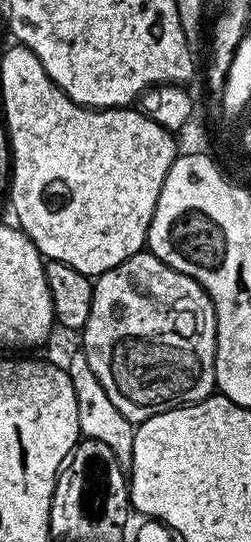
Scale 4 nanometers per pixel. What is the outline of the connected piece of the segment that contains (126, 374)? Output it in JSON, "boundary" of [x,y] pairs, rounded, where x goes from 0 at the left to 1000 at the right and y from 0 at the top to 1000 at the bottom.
{"boundary":[[[562,463],[470,485],[438,500],[398,506],[378,513],[367,530],[367,565],[359,566],[359,589],[343,589],[327,609],[327,646],[355,664],[363,685],[390,696],[390,705],[438,732],[438,738],[470,758],[530,780],[554,780],[598,773],[614,766],[653,762],[665,755],[697,755],[705,747],[757,747],[769,740],[817,740],[849,731],[861,718],[861,576],[837,544],[757,507],[725,507],[725,500],[693,500],[645,478],[629,478],[602,463]]]}

